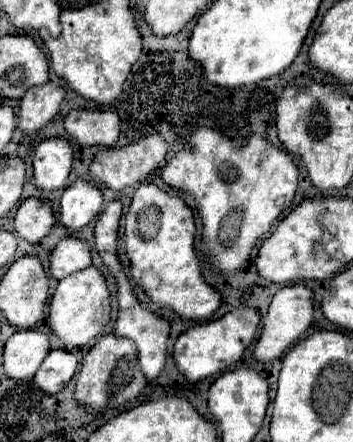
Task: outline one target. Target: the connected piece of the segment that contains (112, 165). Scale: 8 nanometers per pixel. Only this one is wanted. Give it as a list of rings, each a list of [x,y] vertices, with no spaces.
[[[155,135],[155,137],[147,137],[141,139],[137,143],[131,143],[127,147],[121,149],[105,149],[99,151],[93,159],[93,163],[89,165],[89,177],[93,183],[101,183],[117,193],[121,193],[125,187],[137,187],[139,183],[147,181],[149,175],[161,167],[161,163],[165,161],[165,153],[167,153],[167,143],[163,141],[163,137]]]

